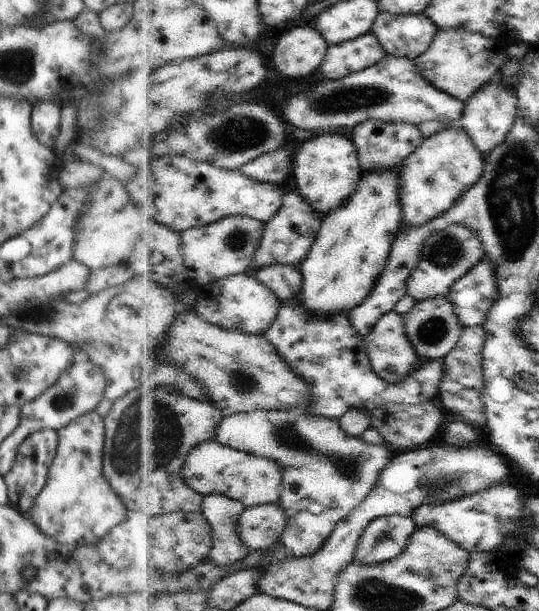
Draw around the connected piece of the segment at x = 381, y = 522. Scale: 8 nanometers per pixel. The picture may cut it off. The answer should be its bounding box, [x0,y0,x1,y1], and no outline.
[356,514,418,566]

